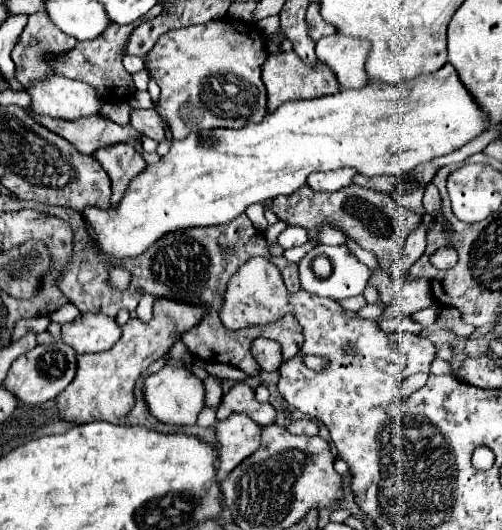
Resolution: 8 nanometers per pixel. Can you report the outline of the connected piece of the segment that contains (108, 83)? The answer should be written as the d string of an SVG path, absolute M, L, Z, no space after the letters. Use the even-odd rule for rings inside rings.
M111 23L105 33L101 33L97 39L93 41L79 41L71 51L63 53L55 63L55 73L57 75L63 75L63 77L69 77L69 79L77 79L77 81L83 81L87 83L89 87L93 87L97 91L99 97L103 97L103 101L125 101L129 95L135 93L135 85L133 85L133 79L131 75L125 71L121 59L121 49L123 49L123 43L127 41L127 35L129 31L133 31L139 23L129 23L128 25L117 25L117 23Z

